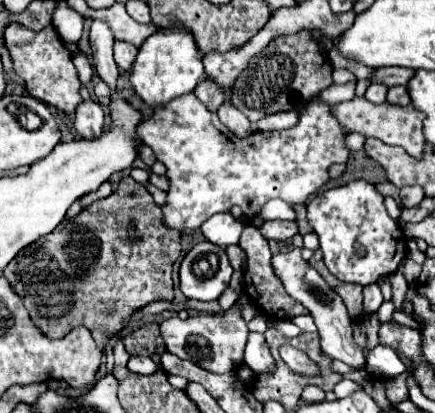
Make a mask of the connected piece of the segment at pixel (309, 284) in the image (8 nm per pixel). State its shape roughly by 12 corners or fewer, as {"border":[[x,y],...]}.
{"border":[[271,257],[285,291],[313,315],[321,347],[351,367],[365,355],[343,299],[301,257]]}

